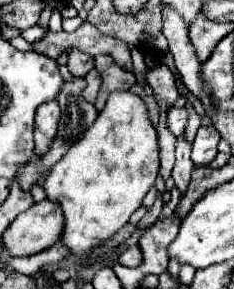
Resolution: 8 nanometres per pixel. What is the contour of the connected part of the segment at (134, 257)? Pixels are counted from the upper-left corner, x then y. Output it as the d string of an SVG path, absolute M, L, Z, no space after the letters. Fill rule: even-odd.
M138 245L128 247L128 249L120 255L120 259L118 259L118 263L120 263L120 265L126 265L126 267L134 267L134 265L138 265L140 261L142 261L142 253L140 253L140 247L138 247Z

